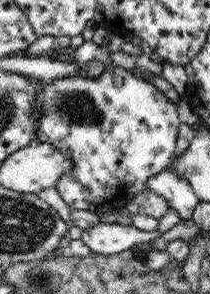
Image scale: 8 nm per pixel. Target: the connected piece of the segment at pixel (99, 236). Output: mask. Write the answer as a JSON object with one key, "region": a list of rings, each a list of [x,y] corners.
{"region":[[[168,208],[159,219],[159,226],[152,231],[143,231],[133,225],[104,223],[87,228],[81,233],[81,240],[88,245],[90,251],[104,255],[117,254],[134,248],[142,242],[152,242],[172,229],[182,219],[174,208]]]}

